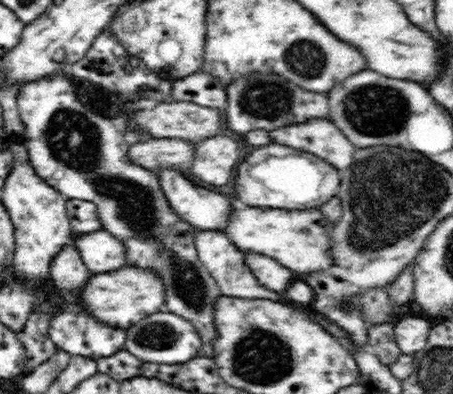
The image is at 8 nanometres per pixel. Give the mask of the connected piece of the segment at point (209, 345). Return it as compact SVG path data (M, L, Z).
M46 76L20 86L16 104L21 121L24 123L27 136L25 146L29 148L29 160L37 176L41 176L49 186L57 188L61 194L69 198L93 202L103 230L115 234L115 238L123 238L123 246L126 247L126 266L142 268L151 266L151 270L159 270L157 275L163 278L166 291L166 304L163 310L193 323L204 342L206 356L213 358L213 340L218 336L217 328L214 326L214 305L222 294L217 288L215 279L205 270L206 266L201 264L197 256L194 240L198 230L176 215L162 186L159 186L157 173L129 159L127 152L131 146L123 138L124 132L117 121L91 114L79 102L73 84L59 76Z

